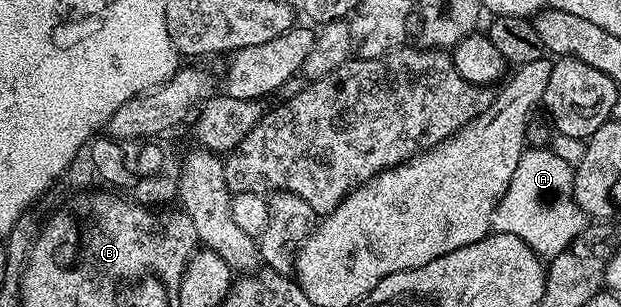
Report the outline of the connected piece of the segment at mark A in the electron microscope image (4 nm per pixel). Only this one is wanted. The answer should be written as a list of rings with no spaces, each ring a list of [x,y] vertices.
[[[527,147],[524,148],[521,155],[521,163],[517,163],[517,171],[513,171],[513,179],[509,179],[509,187],[505,191],[505,195],[497,203],[497,207],[493,211],[493,219],[491,220],[492,230],[496,233],[508,233],[509,235],[517,235],[517,239],[525,239],[525,243],[529,243],[529,247],[534,253],[539,254],[544,259],[550,259],[558,255],[561,251],[565,251],[565,247],[571,245],[571,240],[575,238],[583,228],[585,228],[585,214],[579,210],[573,195],[573,183],[575,182],[575,170],[569,163],[565,163],[565,159],[561,159],[557,155],[553,155],[550,147]]]

